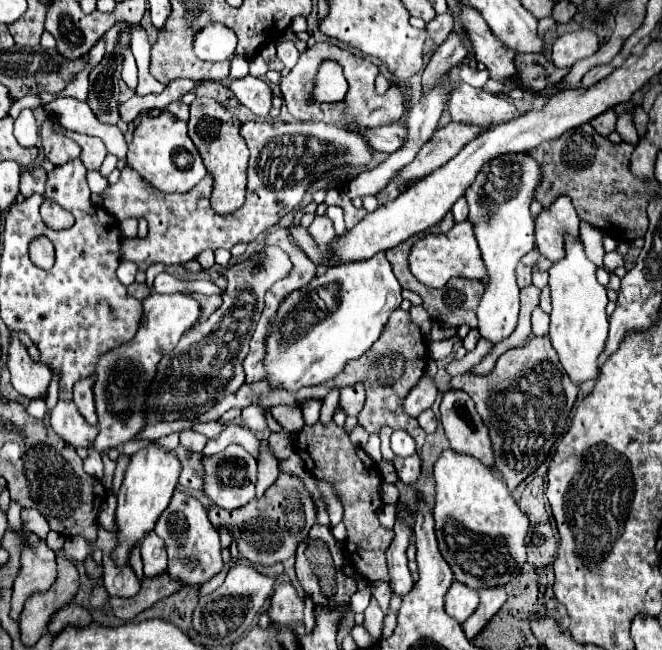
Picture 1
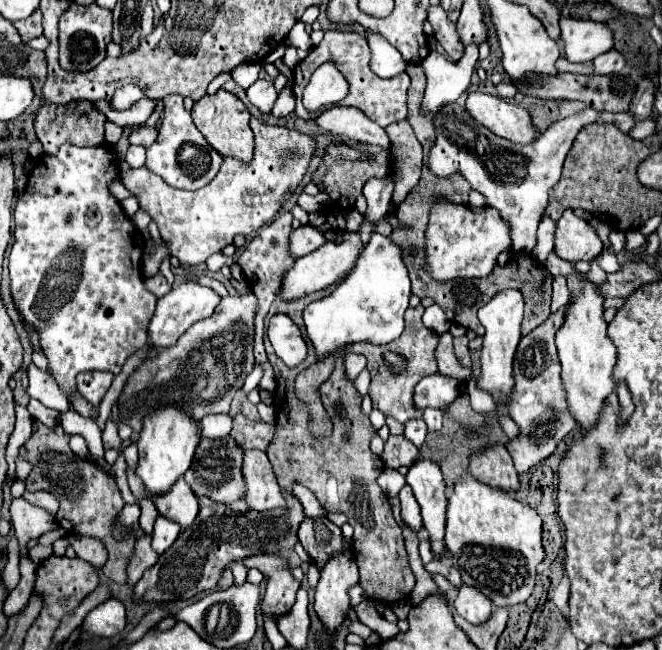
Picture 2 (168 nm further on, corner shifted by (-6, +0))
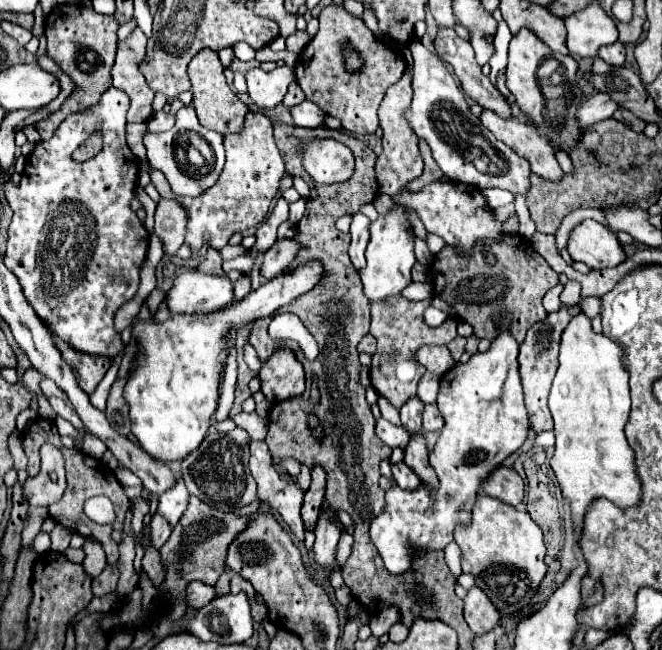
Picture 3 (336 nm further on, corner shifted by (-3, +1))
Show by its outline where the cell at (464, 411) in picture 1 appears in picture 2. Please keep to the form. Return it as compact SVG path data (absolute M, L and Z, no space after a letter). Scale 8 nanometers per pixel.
M504 446L490 448L486 452L474 454L470 458L470 474L492 488L500 488L504 492L520 490L518 472L514 470L512 456Z

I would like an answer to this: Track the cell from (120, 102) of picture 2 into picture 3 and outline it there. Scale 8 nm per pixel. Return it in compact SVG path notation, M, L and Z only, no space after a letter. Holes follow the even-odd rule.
M109 87L97 107L87 113L69 115L55 131L53 139L37 143L33 153L27 157L19 185L11 181L5 185L5 197L13 209L9 225L5 265L17 275L29 305L37 317L71 349L87 355L103 355L113 359L123 353L125 343L121 333L113 327L113 317L121 305L133 299L139 289L139 269L145 261L149 233L137 215L129 209L133 189L137 187L137 163L139 159L131 153L125 143L125 115L129 109L129 95L125 91ZM95 127L103 133L103 149L83 163L73 159L75 149L87 141Z

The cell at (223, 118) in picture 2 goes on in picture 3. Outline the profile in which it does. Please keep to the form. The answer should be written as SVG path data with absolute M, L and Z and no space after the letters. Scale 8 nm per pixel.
M199 51L191 63L189 63L189 79L193 85L193 107L197 111L199 123L207 129L213 129L221 135L231 135L231 133L241 133L243 121L247 115L247 105L229 89L225 75L223 75L223 65L217 57L215 51Z

